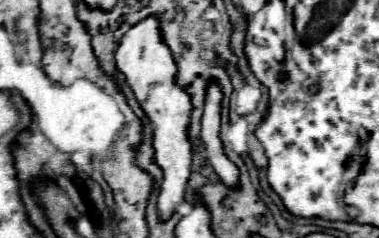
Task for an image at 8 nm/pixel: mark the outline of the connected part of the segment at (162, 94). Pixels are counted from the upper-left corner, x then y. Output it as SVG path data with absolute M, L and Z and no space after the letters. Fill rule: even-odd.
M154 16L144 18L138 22L132 30L128 30L116 50L116 68L126 76L128 86L132 88L136 102L148 116L148 120L154 126L152 134L152 148L154 148L154 162L160 166L164 180L158 190L158 220L168 222L176 208L184 202L186 184L190 178L190 144L186 138L188 122L190 122L190 96L176 86L176 64L168 50L168 46L162 42L162 34L158 28L158 20Z

